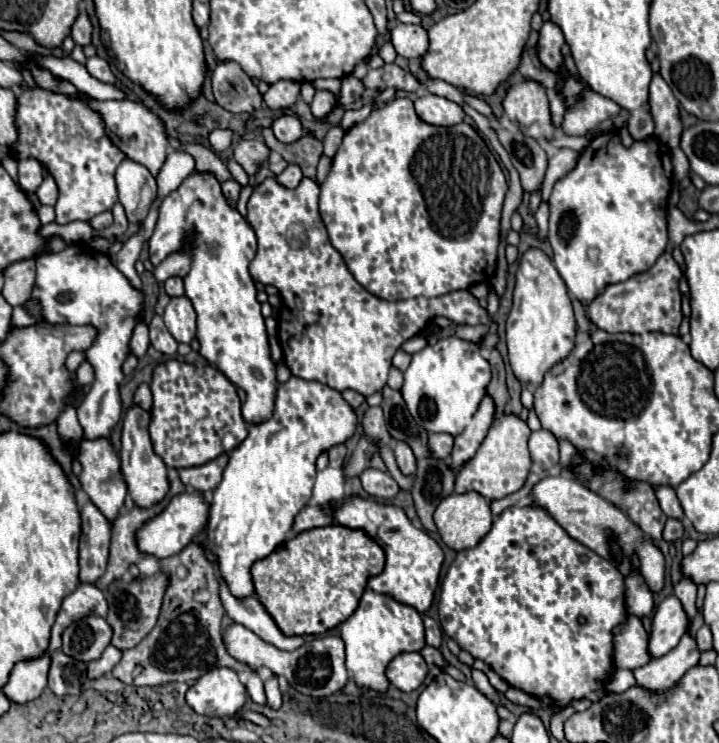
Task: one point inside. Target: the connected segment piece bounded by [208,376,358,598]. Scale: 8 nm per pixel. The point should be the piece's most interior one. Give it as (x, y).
(269, 478)

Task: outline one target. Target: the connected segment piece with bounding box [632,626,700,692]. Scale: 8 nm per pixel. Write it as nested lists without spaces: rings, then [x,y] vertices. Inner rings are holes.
[[[688,626],[688,632],[680,638],[680,644],[674,650],[670,650],[662,658],[650,660],[646,666],[632,670],[632,674],[638,684],[650,690],[662,692],[662,690],[668,690],[672,684],[676,684],[686,670],[696,666],[698,658],[700,658],[700,650]]]

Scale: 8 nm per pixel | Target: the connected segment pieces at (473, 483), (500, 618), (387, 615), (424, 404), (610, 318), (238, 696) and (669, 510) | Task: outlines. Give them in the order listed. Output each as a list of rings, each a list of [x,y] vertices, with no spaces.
[[[500,414],[492,422],[490,432],[480,444],[476,456],[460,466],[456,476],[456,492],[476,490],[478,494],[490,500],[504,498],[516,492],[524,484],[532,464],[530,452],[528,452],[528,436],[530,436],[530,428],[522,418],[518,418],[516,414]]]
[[[512,506],[506,508],[492,524],[490,532],[474,546],[468,550],[460,550],[450,564],[442,586],[440,586],[440,624],[448,636],[452,636],[460,648],[468,650],[474,658],[482,658],[486,664],[490,664],[510,686],[524,690],[526,694],[532,696],[552,696],[560,706],[574,698],[590,698],[590,700],[600,700],[606,692],[602,690],[602,680],[612,672],[612,628],[624,622],[626,618],[626,606],[624,606],[624,578],[620,570],[606,558],[600,558],[596,552],[588,550],[584,544],[572,540],[542,508],[532,508],[532,506]]]
[[[366,588],[356,612],[340,624],[340,636],[346,644],[346,668],[358,686],[384,692],[388,688],[386,666],[400,652],[418,652],[424,646],[424,624],[416,608],[394,600],[388,594]]]
[[[456,336],[442,338],[434,346],[412,356],[408,370],[404,372],[402,396],[412,418],[428,432],[448,432],[458,436],[476,412],[486,386],[490,382],[490,364],[480,356],[480,348],[472,342]]]
[[[664,252],[650,270],[636,274],[626,282],[606,286],[604,294],[586,306],[586,314],[592,320],[592,324],[596,324],[600,330],[606,330],[606,332],[678,334],[680,322],[684,318],[680,308],[682,294],[678,290],[680,276],[682,272],[674,262],[672,254]]]
[[[230,668],[202,674],[186,692],[186,702],[198,714],[234,716],[246,702],[246,688]]]
[[[652,486],[652,488],[656,490],[656,498],[660,502],[660,508],[668,518],[682,518],[684,516],[684,512],[680,510],[680,502],[676,498],[676,492],[670,486]]]

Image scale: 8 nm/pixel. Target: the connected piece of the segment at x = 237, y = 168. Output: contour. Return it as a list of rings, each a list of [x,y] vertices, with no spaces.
[[[228,158],[228,160],[226,160],[226,168],[230,170],[230,174],[232,174],[232,178],[234,178],[236,182],[240,182],[242,186],[248,184],[248,176],[246,176],[244,168],[242,168],[234,158]]]

